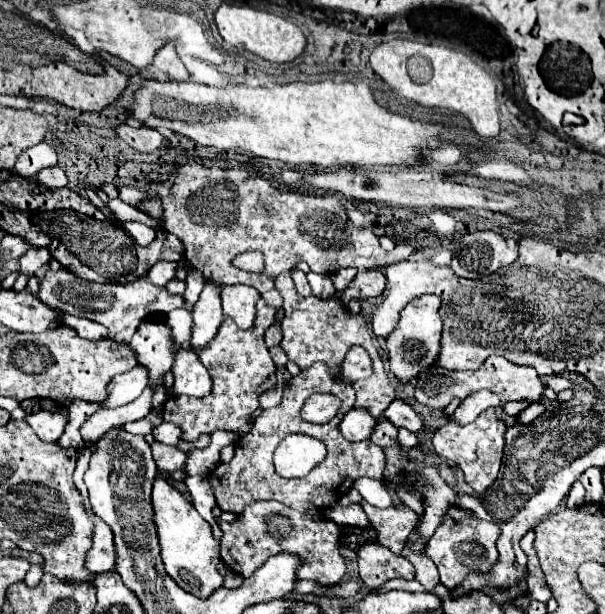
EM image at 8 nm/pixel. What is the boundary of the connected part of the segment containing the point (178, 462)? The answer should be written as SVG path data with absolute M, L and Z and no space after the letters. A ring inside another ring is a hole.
M153 441L151 449L153 449L153 457L155 457L155 461L157 461L157 465L159 465L161 471L169 473L169 471L175 471L175 469L183 469L185 453L179 451L177 447Z

